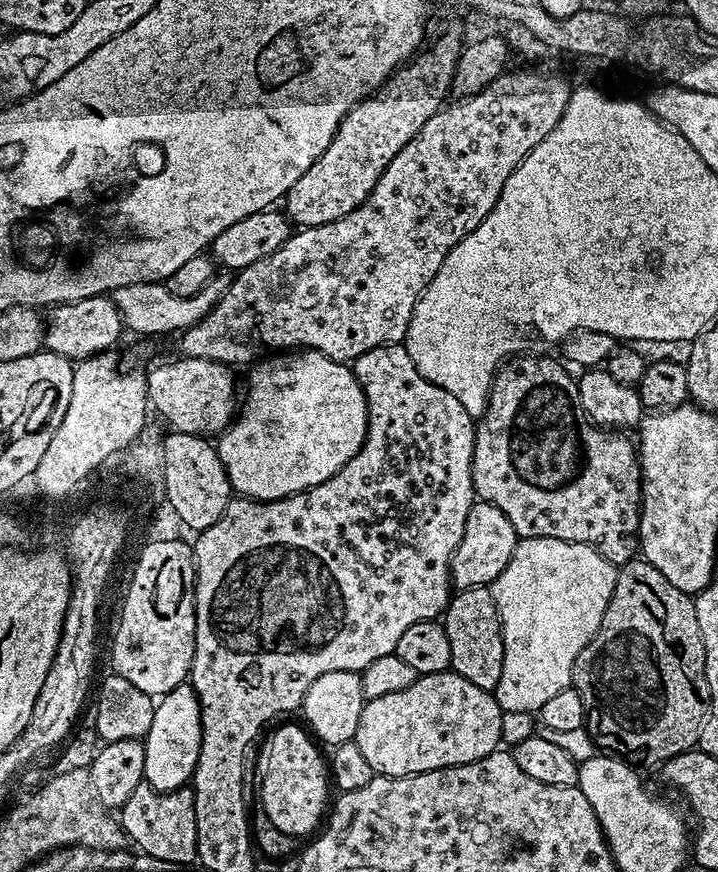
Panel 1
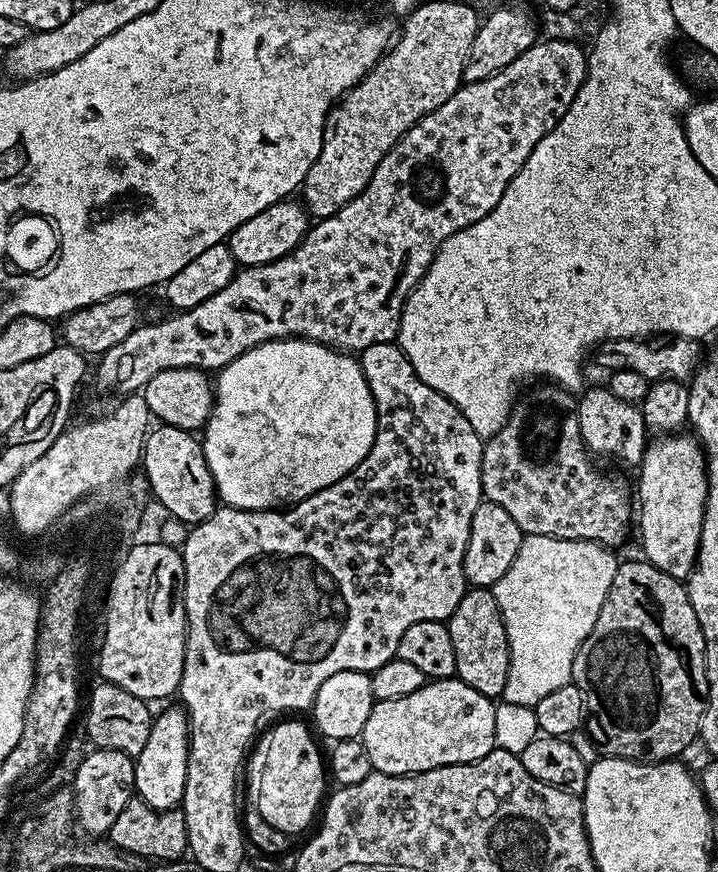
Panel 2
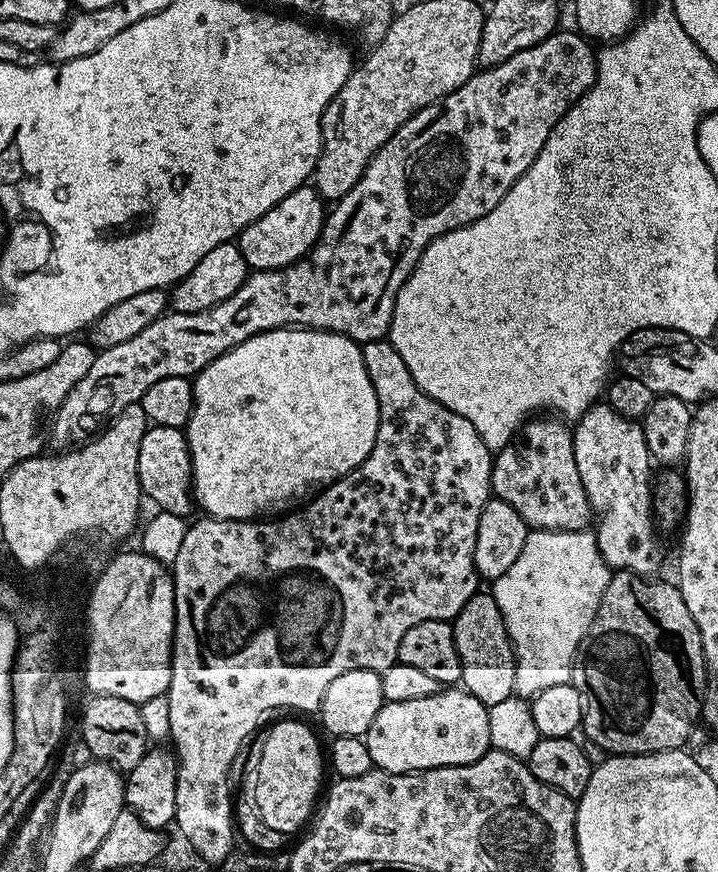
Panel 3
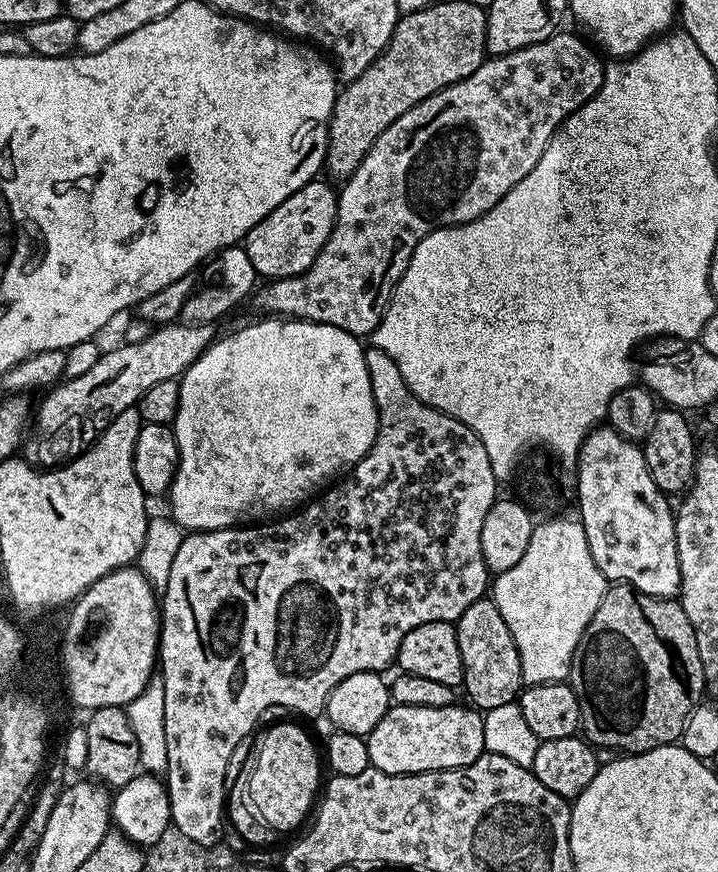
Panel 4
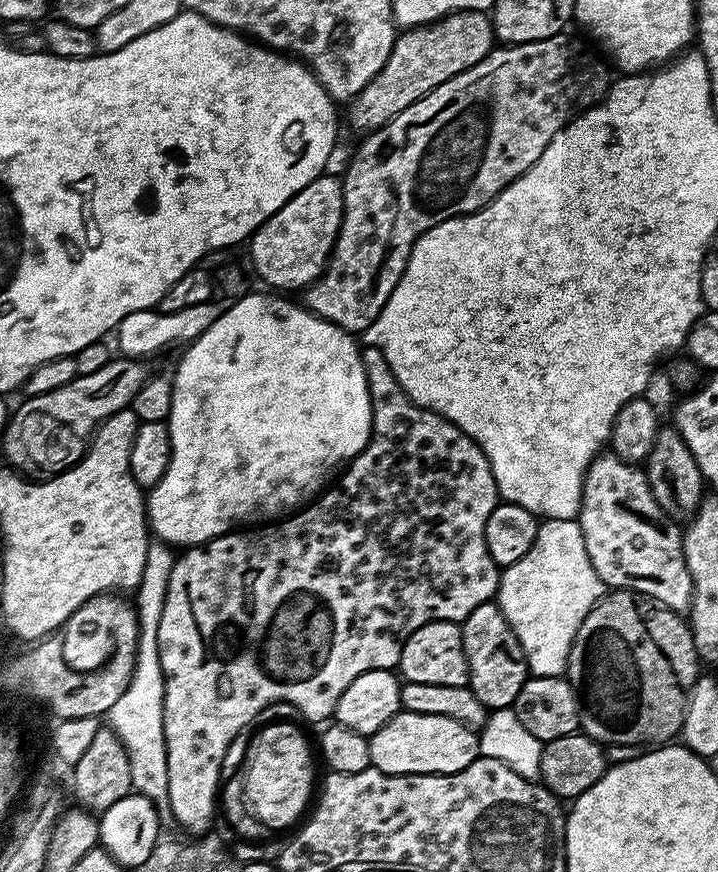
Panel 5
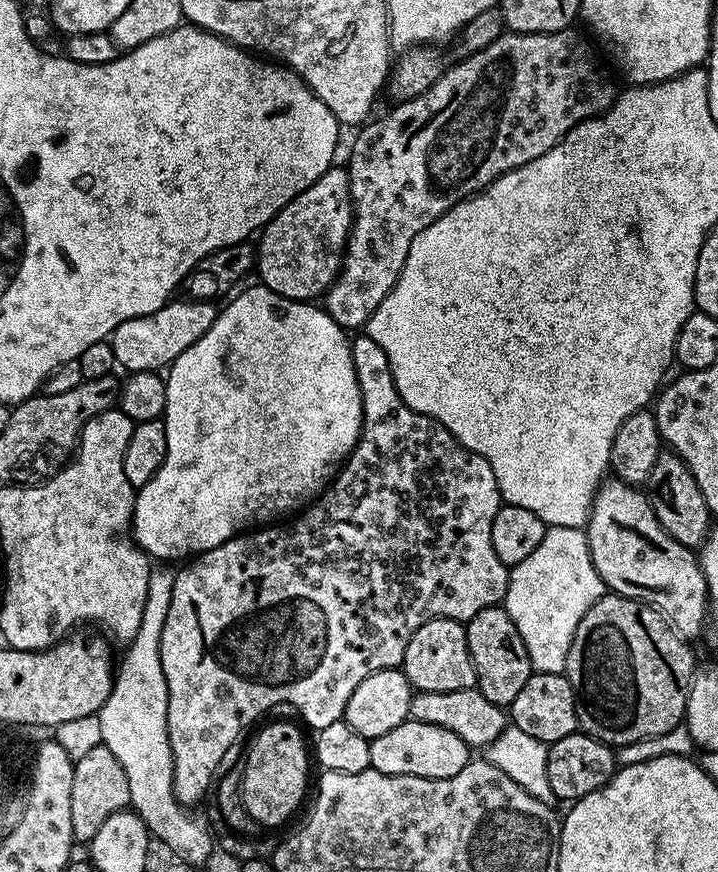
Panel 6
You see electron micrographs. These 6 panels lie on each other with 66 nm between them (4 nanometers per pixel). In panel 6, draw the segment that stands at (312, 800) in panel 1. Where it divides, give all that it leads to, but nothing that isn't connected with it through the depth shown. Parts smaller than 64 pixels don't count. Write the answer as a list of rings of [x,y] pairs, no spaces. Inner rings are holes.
[[[268,724],[256,737],[252,740],[252,745],[247,745],[246,759],[243,761],[242,767],[244,769],[244,777],[242,778],[242,786],[240,787],[240,797],[244,799],[246,810],[250,814],[250,818],[254,818],[257,825],[264,826],[264,824],[284,824],[296,812],[296,807],[304,800],[304,791],[308,788],[308,760],[310,764],[310,748],[304,745],[304,736],[292,724]]]

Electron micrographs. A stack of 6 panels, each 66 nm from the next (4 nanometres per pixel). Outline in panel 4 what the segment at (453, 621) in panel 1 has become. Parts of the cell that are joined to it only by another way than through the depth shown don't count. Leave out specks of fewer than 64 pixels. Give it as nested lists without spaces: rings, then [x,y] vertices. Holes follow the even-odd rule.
[[[485,598],[474,602],[454,622],[458,634],[458,651],[462,654],[462,666],[464,667],[463,691],[468,691],[468,696],[477,709],[487,710],[494,706],[506,706],[513,703],[522,691],[522,666],[519,662],[518,646],[511,636],[510,627],[499,613],[499,608],[492,598]]]

